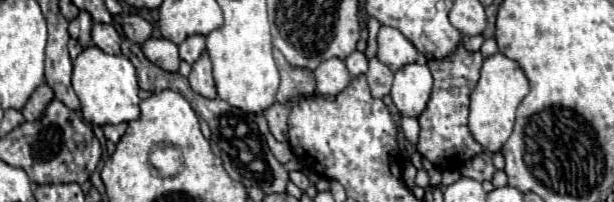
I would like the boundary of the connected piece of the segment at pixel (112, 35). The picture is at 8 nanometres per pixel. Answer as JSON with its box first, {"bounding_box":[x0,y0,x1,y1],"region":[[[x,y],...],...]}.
{"bounding_box":[91,23,121,55],"region":[[[95,23],[91,39],[93,39],[93,45],[97,45],[105,53],[111,53],[111,55],[119,55],[121,53],[121,49],[119,49],[121,37],[119,37],[119,33],[115,31],[113,25]]]}

